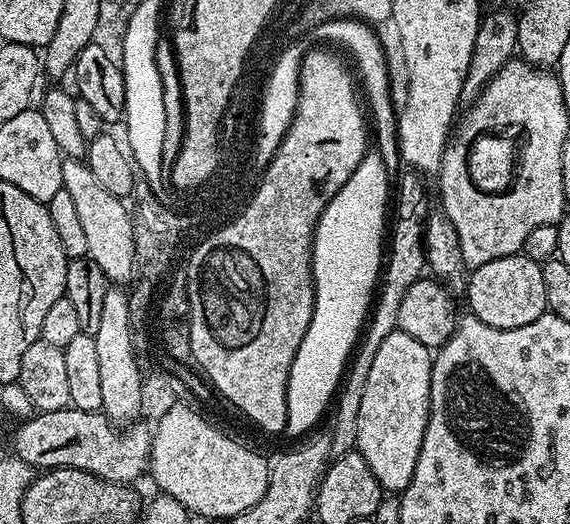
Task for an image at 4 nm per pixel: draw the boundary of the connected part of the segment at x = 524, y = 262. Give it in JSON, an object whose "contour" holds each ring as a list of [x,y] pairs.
{"contour":[[[521,253],[500,257],[496,261],[488,261],[488,265],[473,268],[464,283],[465,295],[470,302],[469,314],[496,329],[516,329],[520,325],[528,325],[548,311],[542,264]]]}

